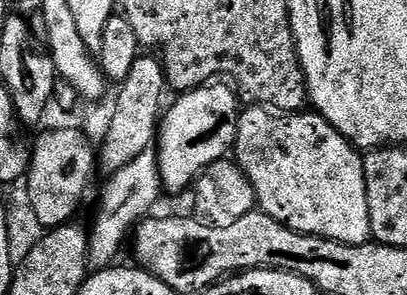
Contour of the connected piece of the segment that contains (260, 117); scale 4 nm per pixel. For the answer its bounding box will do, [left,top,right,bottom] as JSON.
[232,104,371,246]

